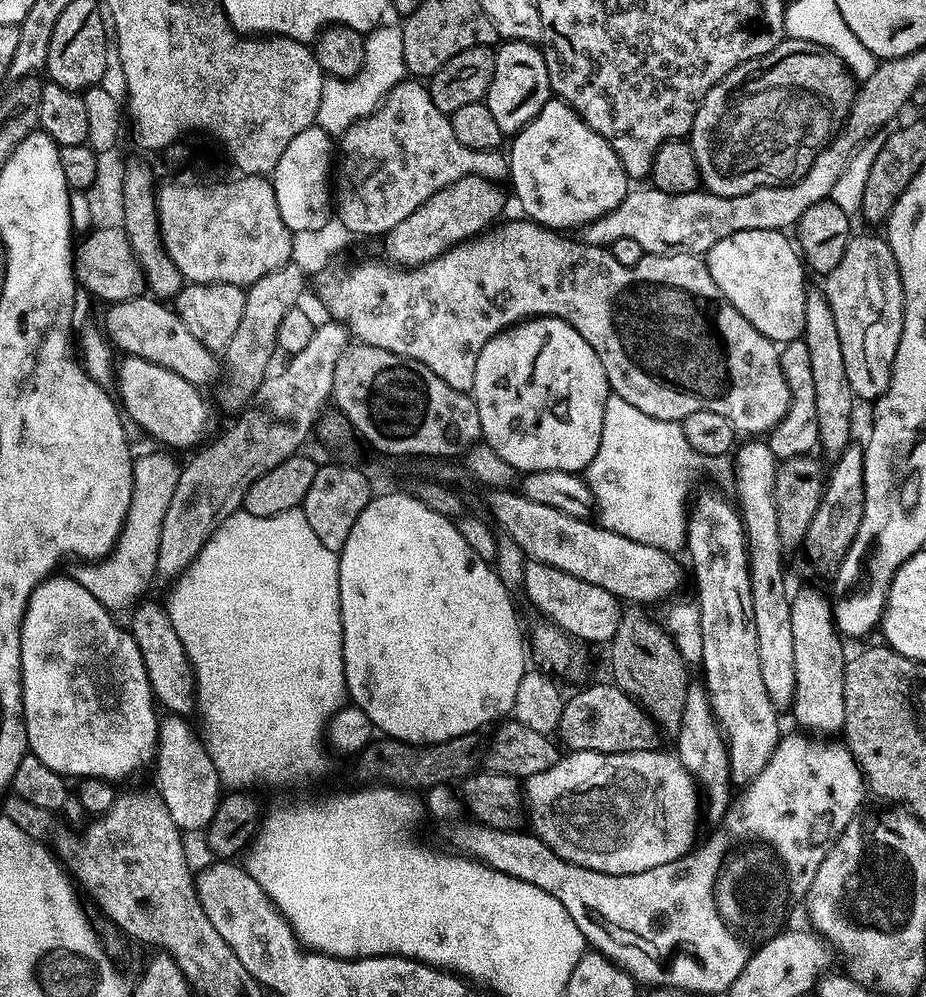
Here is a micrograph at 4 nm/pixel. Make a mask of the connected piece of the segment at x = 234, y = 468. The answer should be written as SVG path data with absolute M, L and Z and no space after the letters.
M339 322L327 323L317 326L314 330L314 338L310 338L309 344L303 350L298 350L298 354L287 357L288 365L281 372L273 371L265 376L260 387L251 397L247 405L249 408L237 418L233 428L226 429L213 444L205 443L195 453L197 456L188 465L184 464L180 468L180 476L177 478L174 494L162 523L162 538L158 547L157 560L157 573L161 577L163 575L172 576L171 578L183 576L188 567L196 561L196 555L204 549L208 539L219 530L220 523L230 518L235 512L241 511L244 495L248 493L250 486L258 482L258 478L262 478L266 470L274 470L278 462L297 455L303 449L300 447L307 442L308 435L311 432L313 435L321 419L320 411L323 410L324 403L332 400L334 370L350 347L349 329Z

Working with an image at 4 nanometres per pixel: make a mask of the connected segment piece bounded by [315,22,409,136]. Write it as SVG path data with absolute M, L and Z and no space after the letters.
M388 23L377 25L365 35L363 68L358 75L350 79L325 79L315 125L323 128L331 136L341 136L349 125L371 114L382 104L387 92L409 75L402 50L404 29L399 23Z

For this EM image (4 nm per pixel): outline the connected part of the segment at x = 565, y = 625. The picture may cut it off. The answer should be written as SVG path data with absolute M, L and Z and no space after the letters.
M528 560L525 566L525 578L523 584L523 591L528 591L528 600L537 608L538 611L544 615L543 619L545 621L555 624L561 630L568 633L573 638L577 638L579 641L585 642L584 640L589 640L592 644L604 644L607 645L614 638L614 634L618 630L620 625L620 617L622 615L622 602L614 595L610 594L610 590L602 590L602 586L594 586L594 582L582 582L582 578L574 578L574 574L566 574L566 570L558 570L554 566L546 566L542 562L537 560Z

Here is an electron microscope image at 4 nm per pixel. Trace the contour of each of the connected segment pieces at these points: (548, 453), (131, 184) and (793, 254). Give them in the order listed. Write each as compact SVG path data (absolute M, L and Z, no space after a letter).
M557 316L521 320L490 338L490 342L482 346L482 354L478 354L470 395L476 401L481 437L497 450L520 448L518 468L521 473L562 470L580 474L600 448L604 407L610 395L606 370L590 342Z
M140 160L127 161L127 168L122 178L123 201L125 203L125 222L123 225L126 238L130 242L130 250L134 250L136 260L144 271L144 283L147 291L155 299L171 301L180 293L186 281L174 266L170 254L164 245L160 233L160 205L158 203L158 184L154 179L153 169Z
M742 230L738 234L730 234L730 238L722 238L722 242L714 245L706 254L706 263L710 274L730 302L747 320L756 327L763 336L783 346L790 340L799 340L804 335L806 326L806 298L809 289L804 289L804 272L806 264L791 239L787 240L783 231L774 230Z

